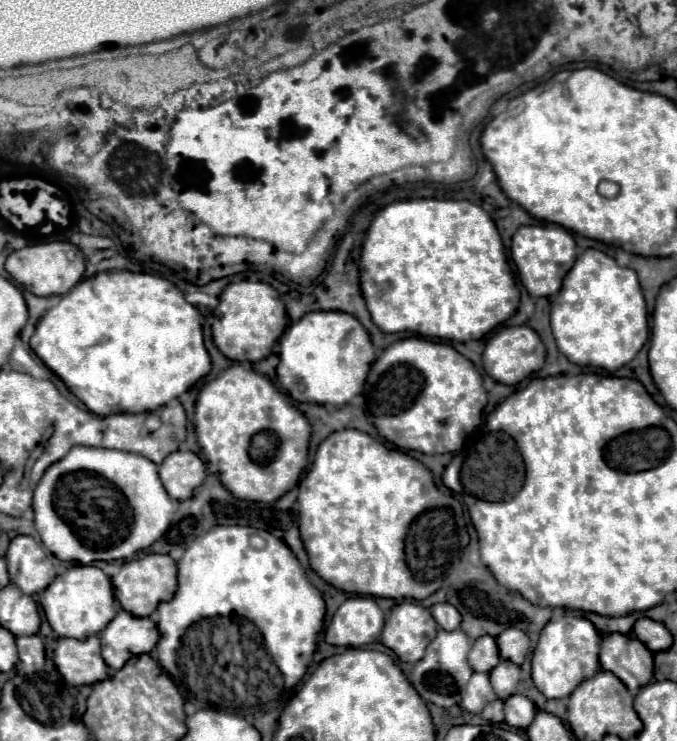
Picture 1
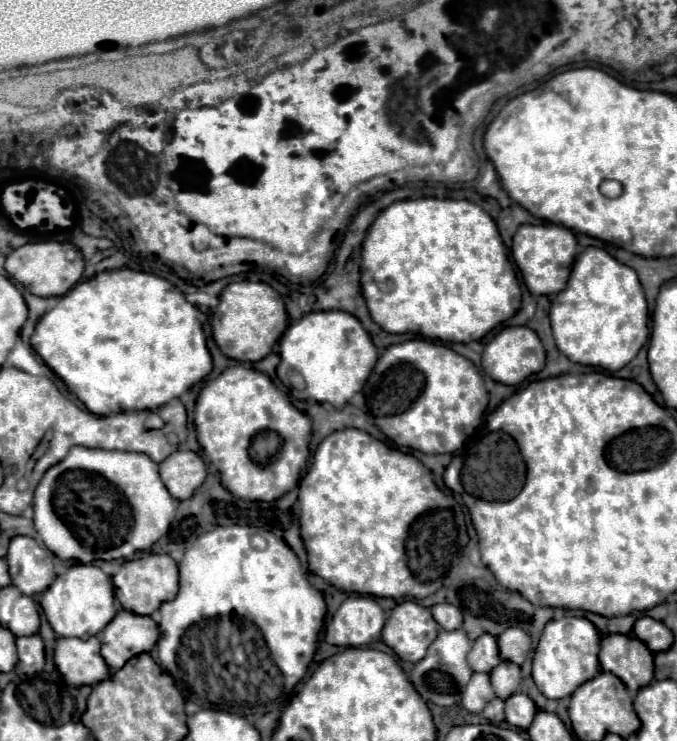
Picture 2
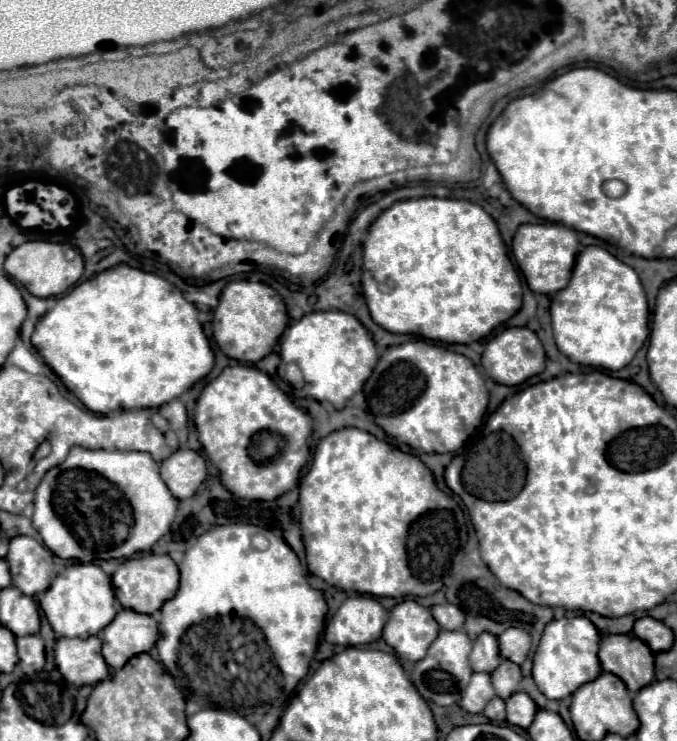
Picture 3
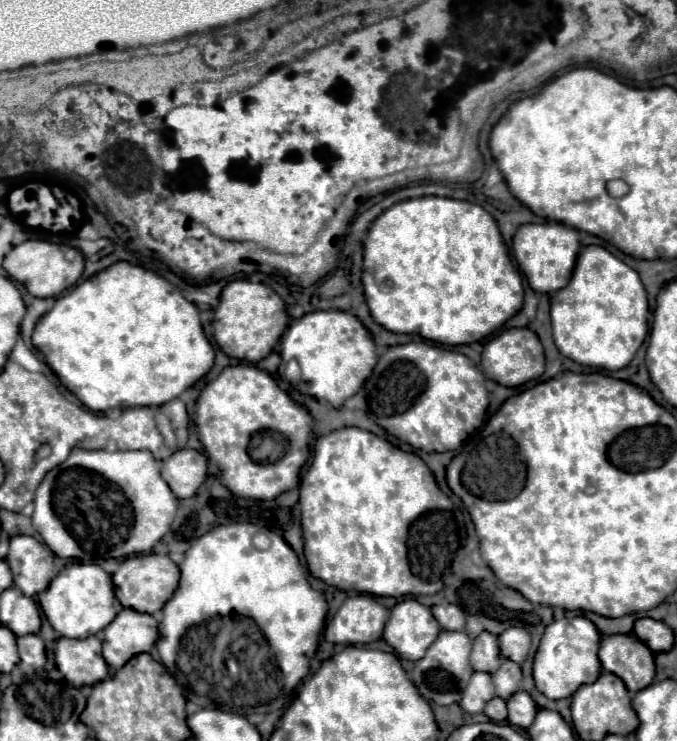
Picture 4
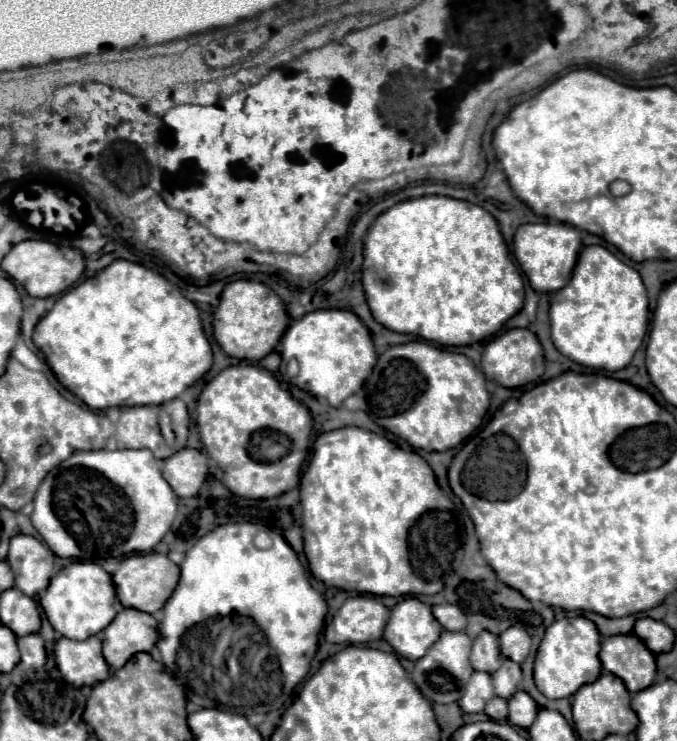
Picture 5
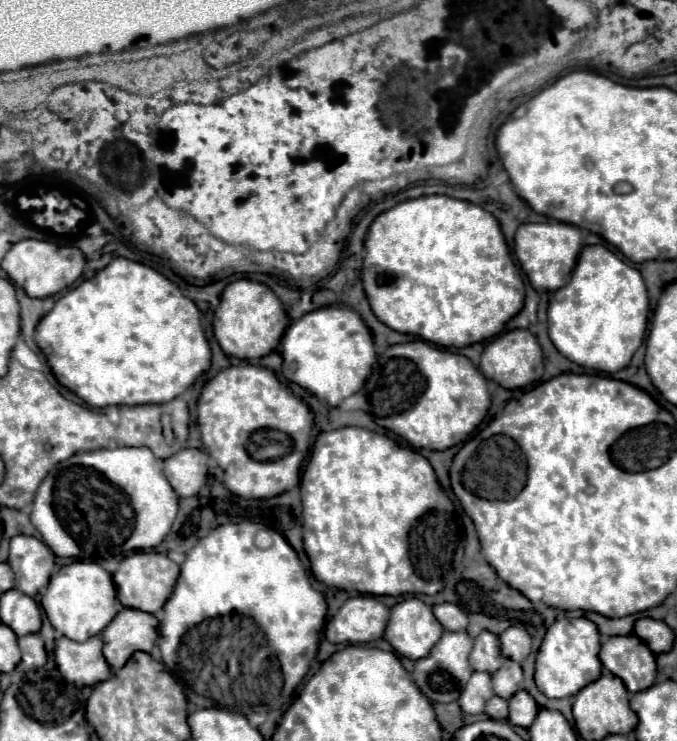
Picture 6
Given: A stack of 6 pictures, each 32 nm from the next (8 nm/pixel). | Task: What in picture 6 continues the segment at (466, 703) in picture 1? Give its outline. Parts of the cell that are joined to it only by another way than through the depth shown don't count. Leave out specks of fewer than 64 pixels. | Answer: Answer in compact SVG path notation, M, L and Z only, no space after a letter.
M474 672L470 676L458 704L466 714L480 714L480 712L484 712L484 706L492 696L494 696L494 690L492 690L490 674L488 672Z

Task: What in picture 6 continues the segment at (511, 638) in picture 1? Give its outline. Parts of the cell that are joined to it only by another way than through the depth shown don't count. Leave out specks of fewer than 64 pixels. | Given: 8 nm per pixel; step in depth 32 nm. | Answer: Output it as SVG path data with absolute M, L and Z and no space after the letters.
M510 626L506 632L500 634L500 642L502 642L502 654L506 658L522 662L530 654L532 640L530 640L530 634L524 628Z

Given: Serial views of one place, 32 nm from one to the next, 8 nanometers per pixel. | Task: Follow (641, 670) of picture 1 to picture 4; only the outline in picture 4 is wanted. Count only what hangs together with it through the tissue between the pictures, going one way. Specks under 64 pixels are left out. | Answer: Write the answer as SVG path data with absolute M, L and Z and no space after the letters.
M634 634L606 636L598 658L602 668L622 678L630 692L638 692L654 680L654 654Z

